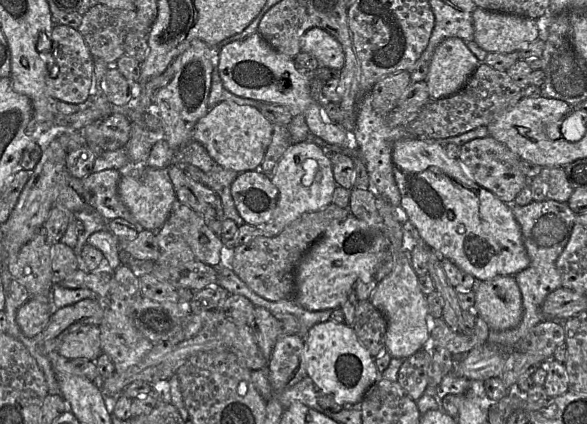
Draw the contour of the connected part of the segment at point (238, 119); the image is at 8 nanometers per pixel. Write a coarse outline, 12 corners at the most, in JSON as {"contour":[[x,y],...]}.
{"contour":[[222,102],[193,140],[223,168],[260,168],[273,124],[257,108]]}

